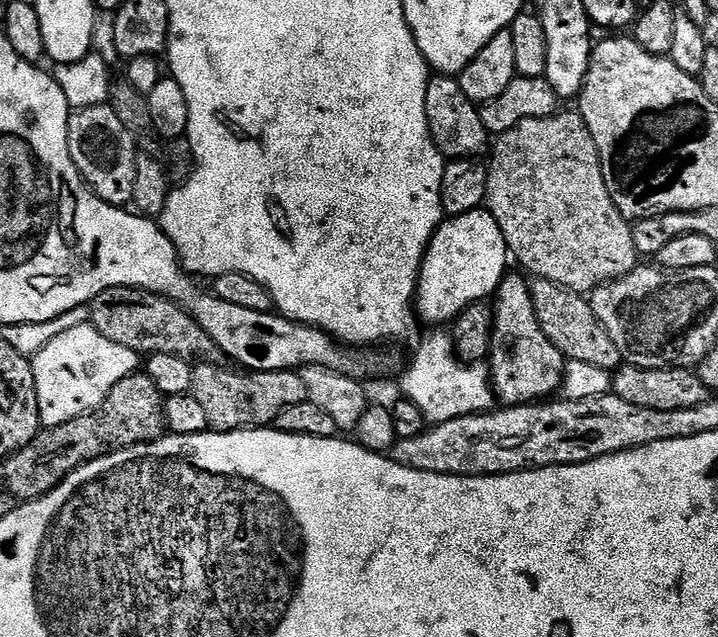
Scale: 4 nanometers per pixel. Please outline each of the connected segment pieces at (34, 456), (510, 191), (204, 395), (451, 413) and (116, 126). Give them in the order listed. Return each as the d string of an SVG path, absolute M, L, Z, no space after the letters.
M133 374L122 378L122 382L118 382L112 393L92 412L74 418L70 422L62 422L62 426L44 428L29 444L22 446L22 450L18 450L3 461L4 484L8 487L9 494L17 496L17 501L20 502L37 500L39 496L54 490L71 472L77 472L83 464L89 464L92 460L109 456L112 452L135 444L148 444L152 440L159 440L166 432L165 399L166 397L158 390L158 386L154 386L154 382L146 374Z
M560 110L555 116L518 122L514 130L495 137L491 152L486 207L494 222L498 222L502 238L506 238L509 253L515 263L517 260L525 268L525 273L533 272L533 277L549 280L572 292L591 294L609 280L622 278L637 268L632 224L614 206L610 190L606 190L598 146L594 146L594 138L579 111Z
M200 362L193 367L190 393L198 398L203 407L211 431L238 432L241 428L267 428L275 425L278 414L282 414L286 406L298 406L298 402L308 400L306 384L302 382L299 371L249 372L232 366L219 368L212 363L216 362Z
M432 330L416 348L412 361L407 361L403 395L422 410L429 425L441 424L450 418L473 416L476 412L491 412L494 393L487 363L465 364L454 353L452 337L447 331Z
M111 103L73 111L68 118L68 145L74 166L78 166L81 178L95 196L115 208L132 204L138 149L134 138L130 138L130 130L118 122Z

